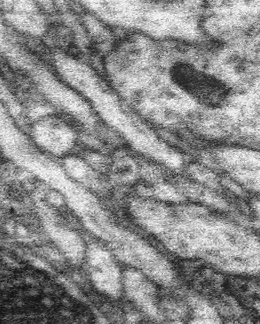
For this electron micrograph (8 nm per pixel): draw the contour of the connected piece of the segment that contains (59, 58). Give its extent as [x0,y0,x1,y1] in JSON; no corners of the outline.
[51,49,186,174]

